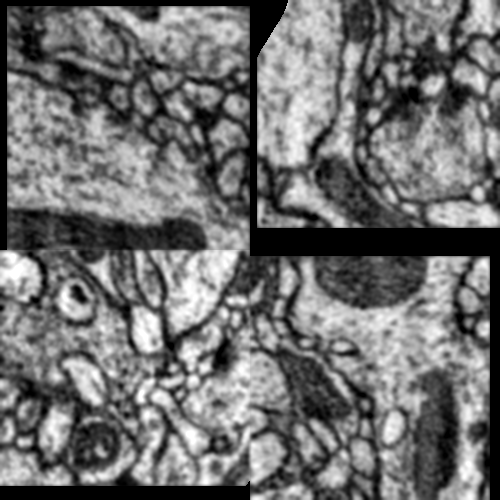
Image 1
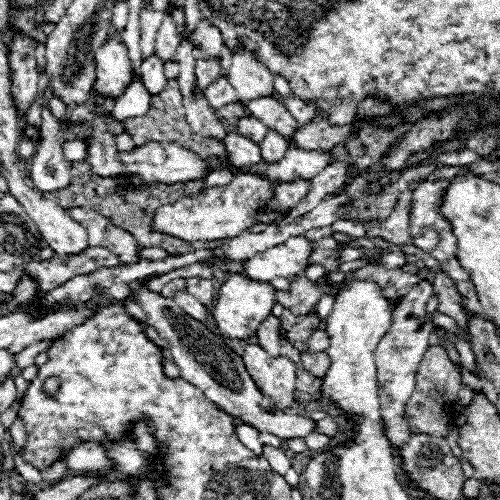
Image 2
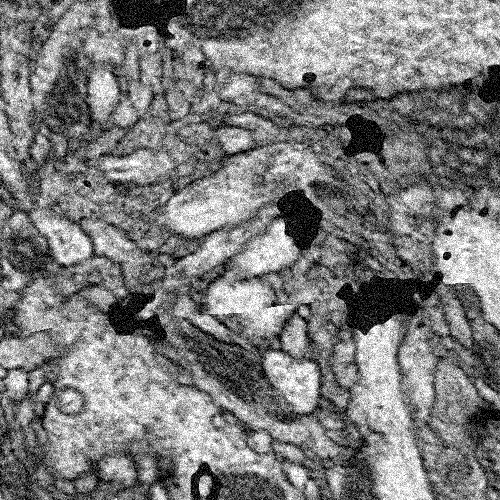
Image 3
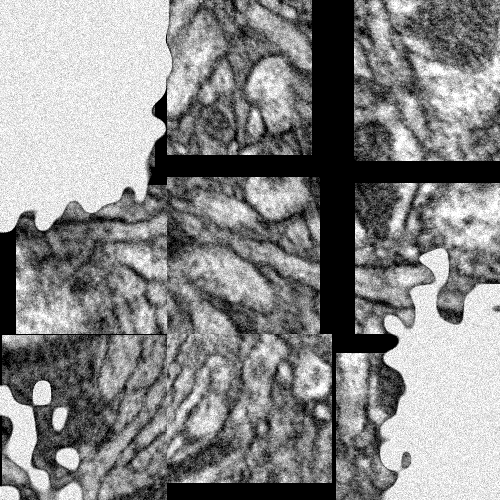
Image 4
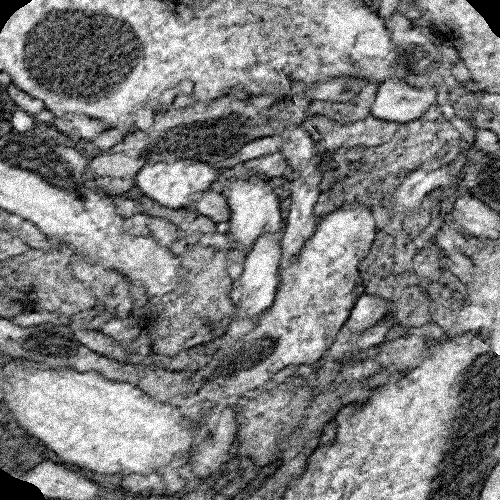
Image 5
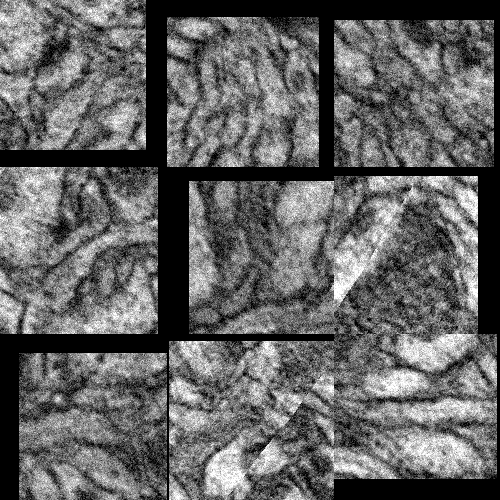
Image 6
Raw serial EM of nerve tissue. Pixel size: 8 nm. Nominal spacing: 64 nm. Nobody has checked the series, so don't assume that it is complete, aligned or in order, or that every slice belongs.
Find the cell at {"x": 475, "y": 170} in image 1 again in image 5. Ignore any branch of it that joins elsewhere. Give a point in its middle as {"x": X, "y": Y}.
{"x": 180, "y": 322}

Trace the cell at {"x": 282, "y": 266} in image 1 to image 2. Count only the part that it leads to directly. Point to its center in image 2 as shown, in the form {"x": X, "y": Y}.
{"x": 277, "y": 459}

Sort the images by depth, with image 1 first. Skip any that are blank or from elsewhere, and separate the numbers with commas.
1, 5, 3, 2, 4, 6

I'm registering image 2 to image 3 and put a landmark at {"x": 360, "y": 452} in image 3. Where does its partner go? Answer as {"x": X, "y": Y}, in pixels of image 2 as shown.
{"x": 333, "y": 440}

